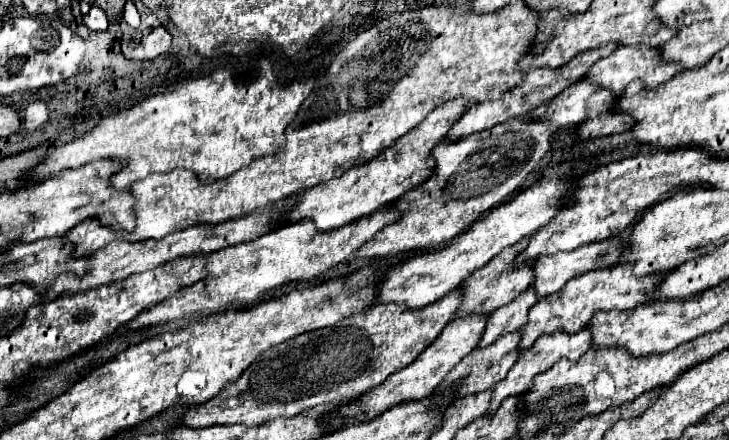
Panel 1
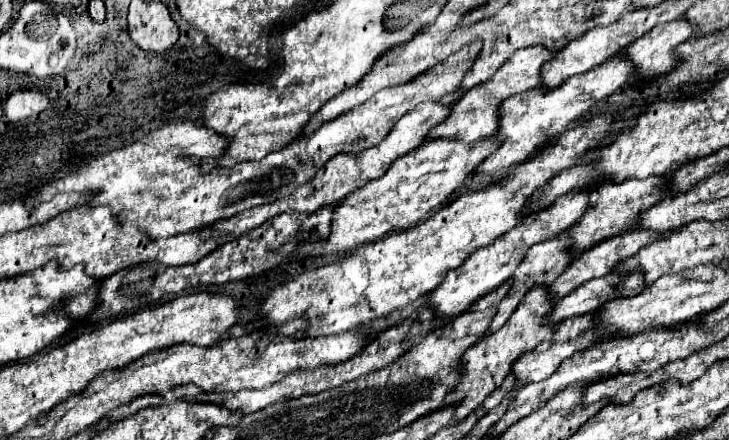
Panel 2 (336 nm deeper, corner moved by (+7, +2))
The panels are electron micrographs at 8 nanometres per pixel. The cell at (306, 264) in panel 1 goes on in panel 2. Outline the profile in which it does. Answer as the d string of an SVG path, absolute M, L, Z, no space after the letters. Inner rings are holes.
M431 138L419 148L411 150L403 158L395 160L385 176L367 182L363 188L355 190L333 212L331 234L321 242L305 242L295 248L295 256L329 256L339 252L351 252L361 244L383 238L395 230L407 230L417 222L425 220L431 210L441 208L449 196L463 186L463 182L473 176L477 166L499 148L499 138L483 138L473 144L463 144L451 138Z

